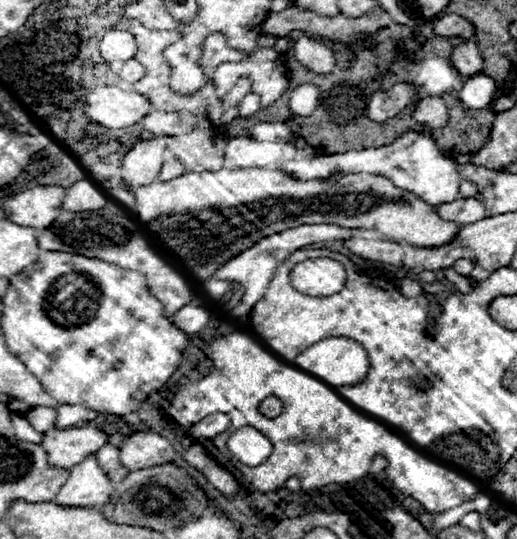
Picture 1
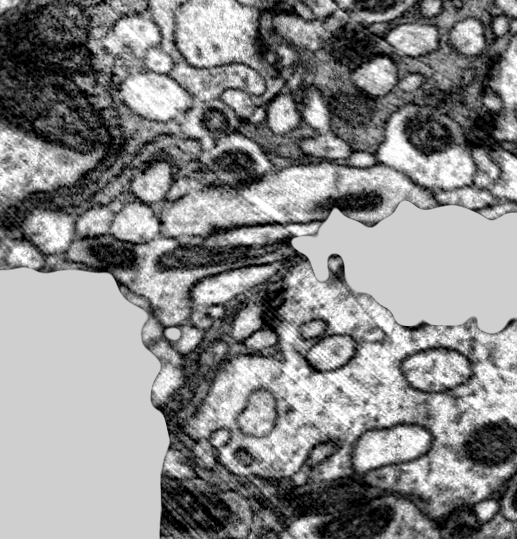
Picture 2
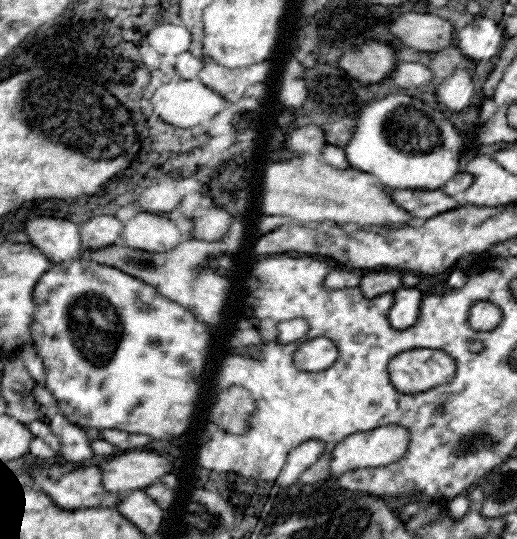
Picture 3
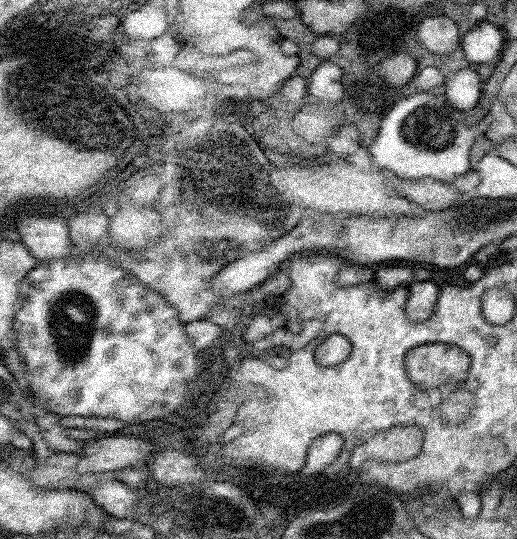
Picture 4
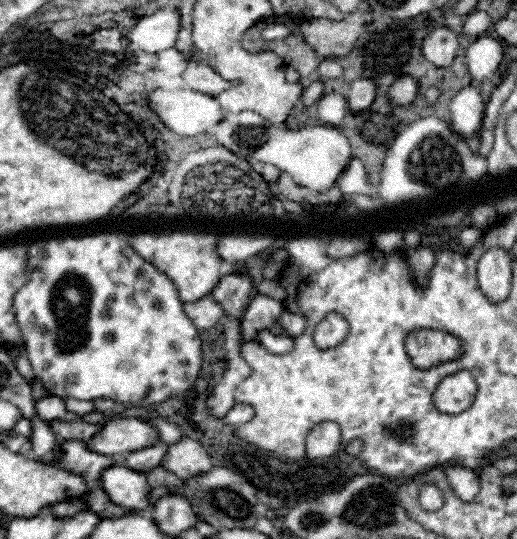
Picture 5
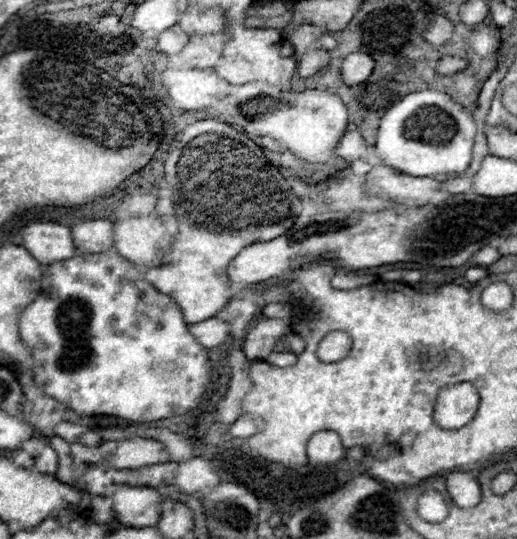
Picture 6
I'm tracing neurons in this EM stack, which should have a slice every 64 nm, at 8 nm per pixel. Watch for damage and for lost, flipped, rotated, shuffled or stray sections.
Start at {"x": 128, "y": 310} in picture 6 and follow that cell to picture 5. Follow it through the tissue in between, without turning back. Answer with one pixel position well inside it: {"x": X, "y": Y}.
{"x": 97, "y": 325}

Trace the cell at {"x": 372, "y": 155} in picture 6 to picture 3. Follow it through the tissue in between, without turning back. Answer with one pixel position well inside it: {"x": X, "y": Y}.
{"x": 304, "y": 141}

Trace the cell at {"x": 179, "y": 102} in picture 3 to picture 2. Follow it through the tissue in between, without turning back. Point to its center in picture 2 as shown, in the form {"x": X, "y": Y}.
{"x": 149, "y": 96}

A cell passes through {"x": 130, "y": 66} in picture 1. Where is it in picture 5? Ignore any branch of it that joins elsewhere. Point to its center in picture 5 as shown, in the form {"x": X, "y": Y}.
{"x": 170, "y": 61}

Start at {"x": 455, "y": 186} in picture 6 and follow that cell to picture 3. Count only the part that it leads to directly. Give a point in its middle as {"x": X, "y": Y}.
{"x": 461, "y": 182}

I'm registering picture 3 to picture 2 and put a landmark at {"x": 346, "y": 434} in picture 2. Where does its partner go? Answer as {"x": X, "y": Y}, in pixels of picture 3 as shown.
{"x": 328, "y": 440}

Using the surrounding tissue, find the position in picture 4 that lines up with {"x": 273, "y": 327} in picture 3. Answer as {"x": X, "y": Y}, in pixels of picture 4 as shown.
{"x": 297, "y": 326}

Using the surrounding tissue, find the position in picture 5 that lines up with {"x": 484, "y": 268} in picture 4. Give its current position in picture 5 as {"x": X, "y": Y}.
{"x": 479, "y": 230}

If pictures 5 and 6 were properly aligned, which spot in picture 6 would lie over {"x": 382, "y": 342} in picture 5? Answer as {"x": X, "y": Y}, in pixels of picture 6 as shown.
{"x": 384, "y": 357}

